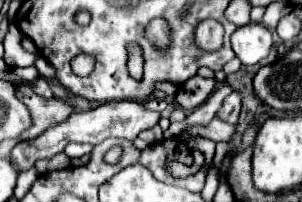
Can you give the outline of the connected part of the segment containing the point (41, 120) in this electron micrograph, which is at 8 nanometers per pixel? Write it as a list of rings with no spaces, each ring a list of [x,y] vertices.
[[[21,82],[17,86],[17,98],[29,108],[29,112],[33,116],[33,126],[29,130],[25,130],[17,138],[17,142],[33,140],[39,134],[43,134],[47,128],[51,128],[51,126],[55,126],[59,122],[65,122],[73,114],[71,104],[67,104],[65,100],[59,100],[59,98],[43,100],[43,96],[35,94],[33,88],[29,84],[25,84],[25,82]]]

